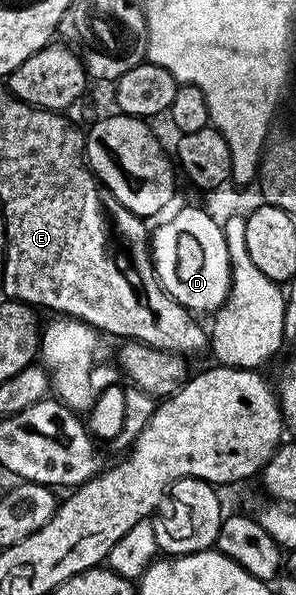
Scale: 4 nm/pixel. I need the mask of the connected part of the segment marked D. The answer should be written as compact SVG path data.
M202 207L197 209L178 209L158 230L151 232L148 237L150 254L154 263L154 273L161 287L174 301L180 303L190 312L213 314L222 308L229 295L231 265L228 247L222 227L206 213Z

